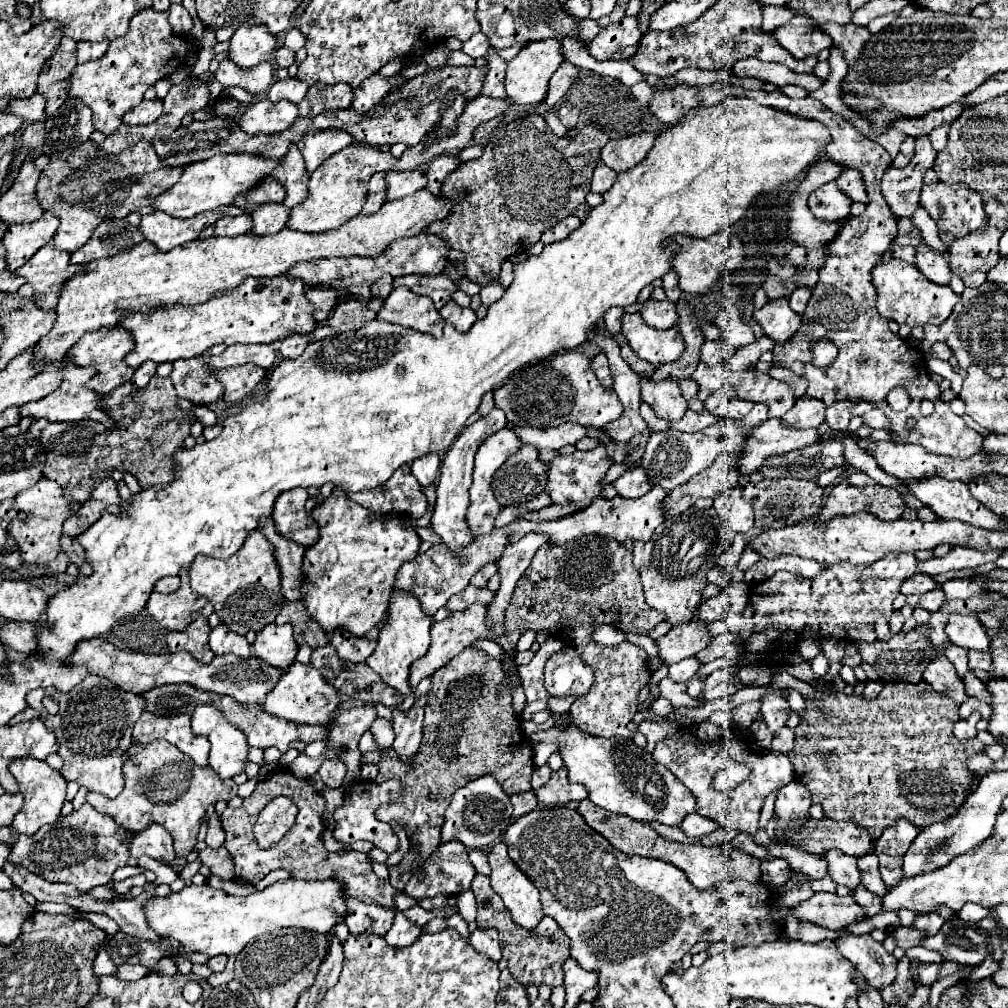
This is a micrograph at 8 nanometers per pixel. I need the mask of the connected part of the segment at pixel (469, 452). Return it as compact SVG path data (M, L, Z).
M492 409L486 417L480 417L480 421L472 423L470 427L466 427L458 439L452 443L450 451L444 457L442 469L440 469L440 479L438 479L438 489L436 489L436 513L432 515L432 529L436 535L440 535L442 543L448 545L448 549L452 549L454 553L472 545L472 541L476 541L476 537L472 537L472 533L468 533L468 523L464 521L466 511L468 511L468 489L472 485L472 469L474 469L474 453L478 449L478 445L488 437L488 433L492 435L494 431L500 431L506 427L506 417L502 409Z

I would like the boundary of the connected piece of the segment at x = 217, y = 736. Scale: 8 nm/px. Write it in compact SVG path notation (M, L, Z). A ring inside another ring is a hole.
M196 705L192 711L192 733L210 739L212 749L208 765L224 779L244 771L248 759L248 743L242 731L230 725L214 705Z

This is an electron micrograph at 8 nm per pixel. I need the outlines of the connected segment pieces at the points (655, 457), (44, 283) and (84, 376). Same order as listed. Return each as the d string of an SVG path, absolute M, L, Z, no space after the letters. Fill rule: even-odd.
M718 423L698 433L682 433L678 429L666 429L666 431L652 433L644 449L644 457L642 457L642 467L648 473L650 487L660 485L666 493L672 491L680 483L686 483L692 475L702 473L706 467L710 467L716 455L724 451L734 451L744 441L744 435L746 433L738 433L738 431L718 431Z
M48 243L14 273L32 285L36 305L50 311L56 307L62 283L74 273L80 273L80 269L82 265L70 263L70 253L58 251L52 243Z
M64 363L62 365L62 383L56 391L52 391L50 395L46 395L44 399L40 401L34 401L34 403L28 403L28 405L22 405L20 407L20 415L22 417L30 417L32 421L38 421L38 419L48 419L48 421L80 421L80 419L94 419L94 421L100 421L104 427L112 429L114 427L114 421L102 411L100 407L100 397L98 393L94 391L88 391L84 387L84 383L96 373L96 369L92 367L76 367L72 363Z

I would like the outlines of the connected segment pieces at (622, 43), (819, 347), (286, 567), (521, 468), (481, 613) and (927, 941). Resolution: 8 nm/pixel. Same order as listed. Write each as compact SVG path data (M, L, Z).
M638 15L622 17L618 23L600 29L600 33L588 45L588 51L594 59L606 61L606 59L610 59L610 55L614 51L628 47L628 45L638 45L642 35L644 33L638 27Z
M818 341L816 345L812 345L812 363L816 367L824 367L824 365L832 365L832 361L836 361L836 345L832 345L832 341Z
M262 517L260 525L256 529L260 533L264 533L264 537L274 545L276 563L280 569L282 597L288 601L300 599L300 593L298 593L300 565L302 565L302 557L304 557L306 549L300 545L294 545L292 541L288 541L288 537L280 537L280 533L276 533L276 525L270 517Z
M522 445L492 477L492 493L496 501L530 501L546 481L546 465L538 461L538 449Z
M476 603L470 609L460 611L460 613L450 613L444 621L432 625L432 631L430 631L432 643L430 643L428 653L422 659L418 659L418 661L412 663L412 673L408 677L408 685L410 685L412 691L416 689L416 685L420 683L420 679L430 677L432 673L436 673L440 667L444 667L452 657L456 657L462 649L466 649L468 645L472 645L476 639L492 639L492 635L486 631L487 608L487 605Z
M956 917L956 919L948 921L948 923L944 923L944 927L934 937L924 937L924 941L920 941L920 945L926 947L926 949L940 951L944 961L956 961L956 963L964 963L964 965L982 963L988 955L992 955L992 957L996 957L996 961L1000 961L1002 955L1004 955L1000 927L990 917L986 917L980 923L966 923L966 921Z

